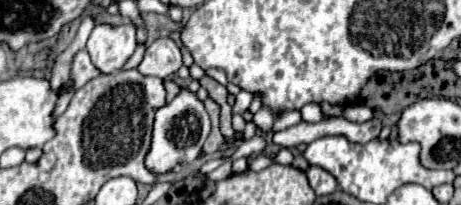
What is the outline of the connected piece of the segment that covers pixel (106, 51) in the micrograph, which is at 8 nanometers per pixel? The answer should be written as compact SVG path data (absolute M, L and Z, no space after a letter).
M98 24L86 44L90 58L104 74L116 72L136 50L136 26L124 24Z

